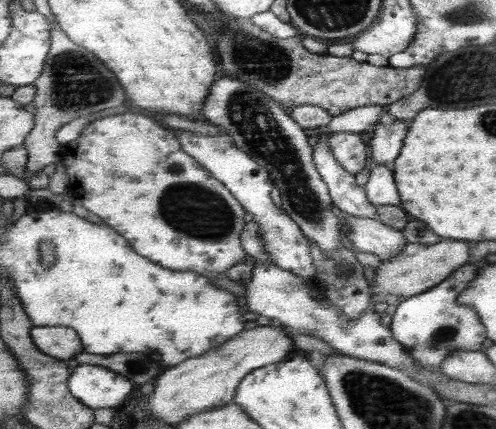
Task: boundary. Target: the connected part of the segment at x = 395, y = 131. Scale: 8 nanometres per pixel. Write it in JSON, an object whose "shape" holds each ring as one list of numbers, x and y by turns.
{"shape":[[397,119,389,125,377,124,373,132,375,137,372,137,368,144,373,164,395,169,395,161,401,153,405,137,407,137,405,121]]}

